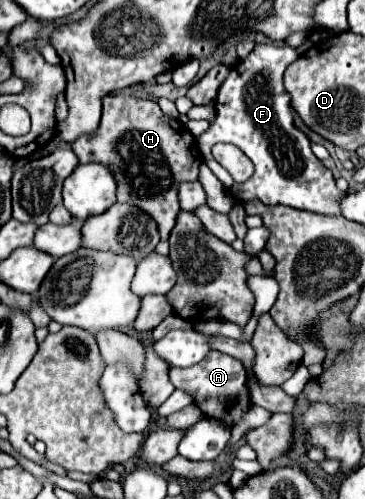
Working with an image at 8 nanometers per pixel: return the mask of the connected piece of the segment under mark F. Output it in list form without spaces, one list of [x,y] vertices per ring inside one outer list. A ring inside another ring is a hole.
[[[257,43],[245,59],[237,61],[221,83],[215,99],[217,117],[211,127],[197,137],[197,143],[209,169],[239,201],[259,199],[265,205],[287,205],[313,213],[339,215],[337,201],[345,193],[335,187],[333,175],[325,175],[327,169],[313,155],[307,135],[295,127],[291,115],[291,97],[283,87],[283,73],[297,57],[297,49],[287,47],[285,43]],[[215,143],[237,145],[255,165],[253,177],[249,177],[245,183],[235,183],[233,177],[225,173],[225,169],[213,159],[211,147]]]

